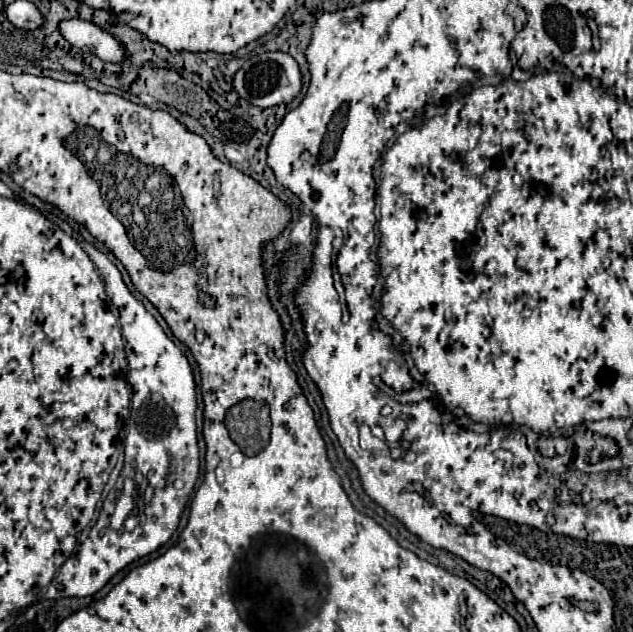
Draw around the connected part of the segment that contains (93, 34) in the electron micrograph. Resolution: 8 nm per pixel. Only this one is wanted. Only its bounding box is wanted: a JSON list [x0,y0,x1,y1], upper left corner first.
[59,19,127,63]

